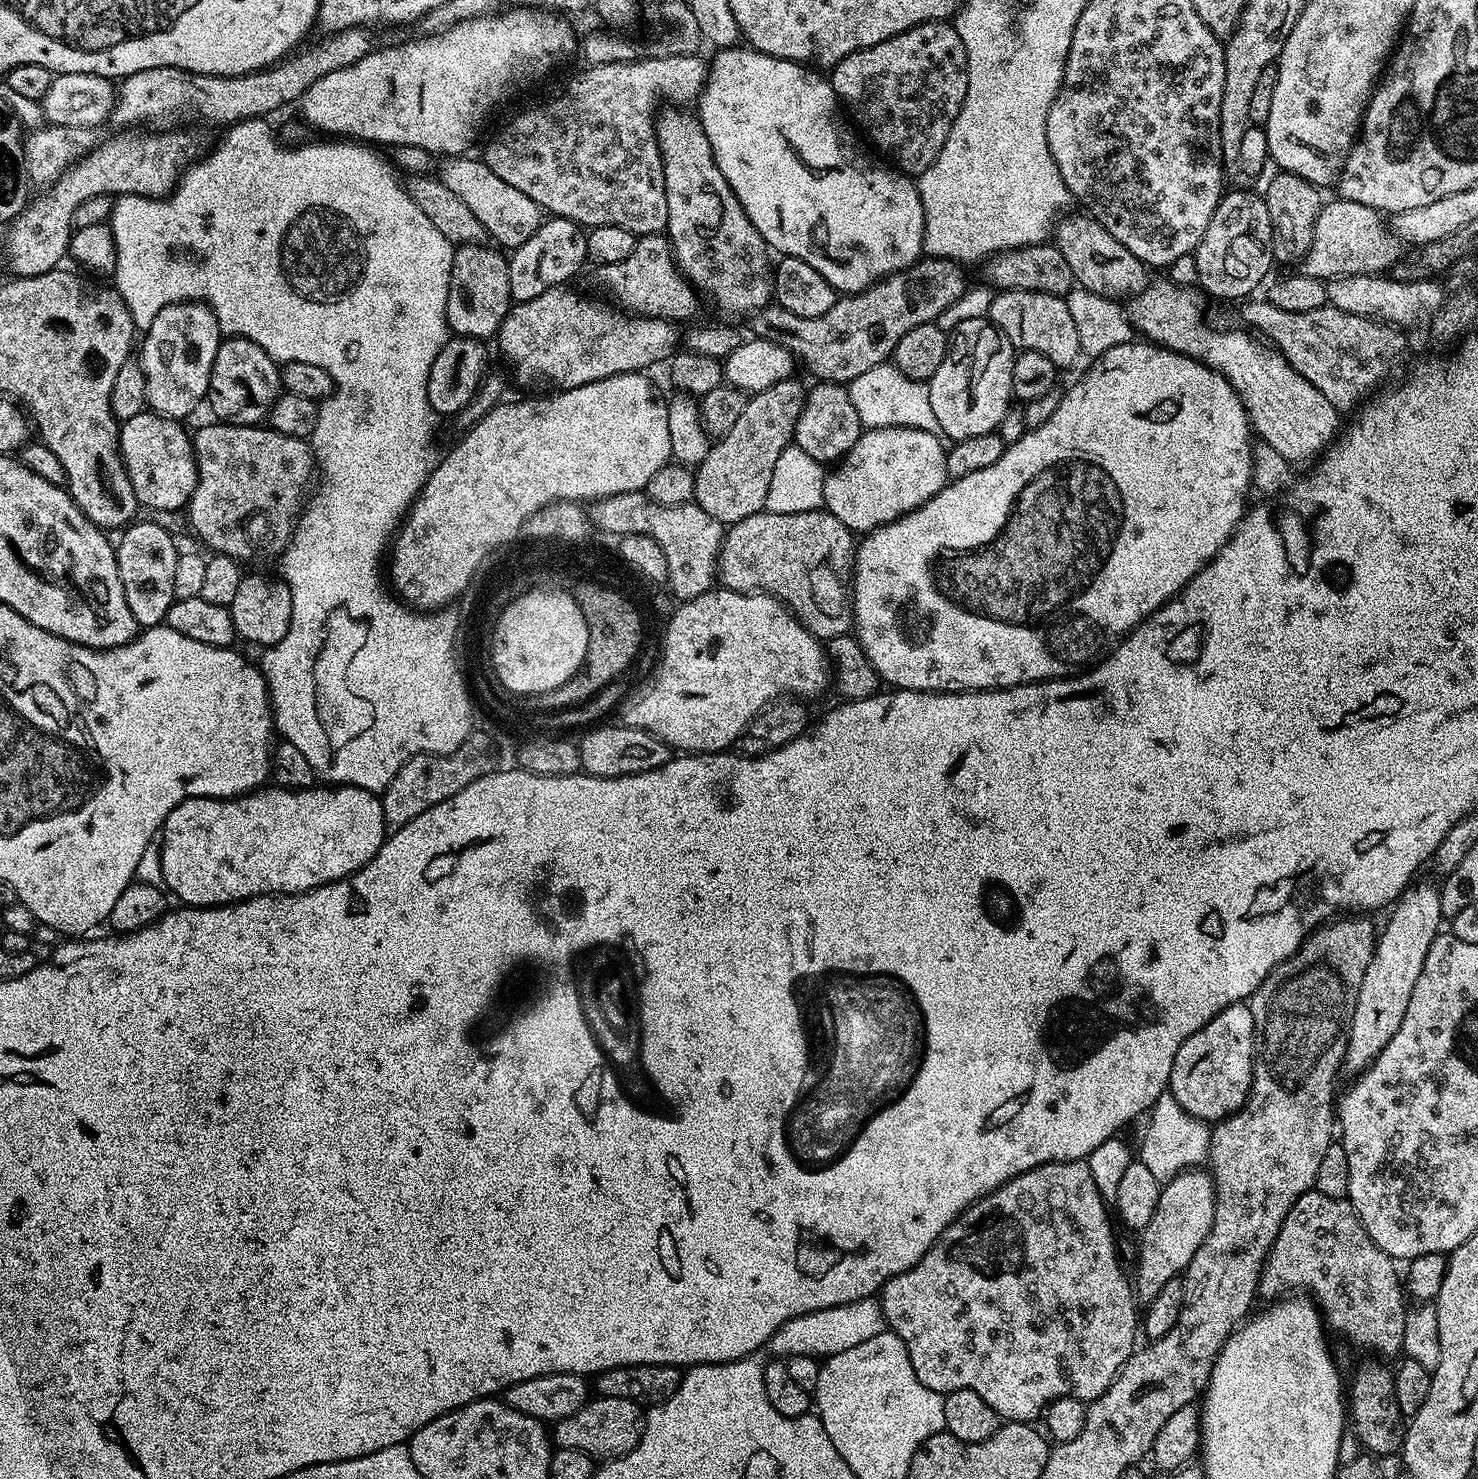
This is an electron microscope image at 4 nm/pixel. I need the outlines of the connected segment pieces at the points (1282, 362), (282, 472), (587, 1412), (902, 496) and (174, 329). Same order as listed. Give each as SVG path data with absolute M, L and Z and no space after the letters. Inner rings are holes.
M1167 278L1155 280L1145 284L1138 295L1127 301L1127 318L1133 329L1139 335L1141 332L1144 335L1141 337L1145 341L1159 344L1161 348L1168 348L1172 352L1180 352L1191 360L1197 360L1199 364L1205 364L1206 367L1225 376L1232 389L1238 394L1242 406L1247 410L1248 422L1252 430L1259 439L1274 446L1274 450L1278 450L1278 454L1282 454L1282 458L1286 458L1288 464L1299 466L1299 464L1309 463L1308 465L1311 465L1319 460L1341 431L1342 420L1340 424L1341 413L1338 409L1330 402L1326 402L1326 397L1317 388L1310 386L1310 382L1306 382L1302 374L1295 372L1286 362L1284 355L1267 343L1261 342L1251 331L1239 332L1236 328L1211 328L1204 321L1205 297L1196 288L1183 288Z
M211 423L191 433L196 455L196 485L188 499L186 513L193 534L206 547L212 548L208 550L213 553L241 562L260 560L263 556L279 557L284 547L292 542L294 525L309 491L308 483L317 467L311 443L275 432L270 426Z
M597 1395L574 1414L570 1414L570 1418L555 1421L554 1440L561 1448L577 1448L587 1456L607 1462L616 1459L617 1456L630 1454L630 1450L634 1450L634 1446L638 1446L642 1438L644 1425L641 1405L626 1398Z
M870 428L861 431L858 442L854 442L844 459L825 475L824 508L832 512L834 518L838 518L838 522L845 524L854 534L870 533L905 516L907 512L913 512L915 508L934 498L934 494L938 494L949 483L948 453L946 444L944 446L943 443L945 441L941 437L913 428Z
M185 300L182 304L171 304L154 317L154 322L143 333L144 341L138 344L138 359L142 366L142 374L146 378L147 407L171 420L183 421L199 404L205 403L210 386L210 370L214 366L214 354L218 354L218 346L222 333L218 326L218 318L211 306L198 300Z

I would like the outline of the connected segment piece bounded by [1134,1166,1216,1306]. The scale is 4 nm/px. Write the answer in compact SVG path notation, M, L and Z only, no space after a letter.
M1197 1166L1180 1172L1160 1189L1158 1207L1154 1218L1139 1233L1140 1253L1136 1256L1134 1295L1141 1305L1148 1305L1158 1298L1166 1282L1177 1279L1190 1266L1190 1258L1202 1246L1214 1220L1216 1209L1216 1184L1211 1171Z

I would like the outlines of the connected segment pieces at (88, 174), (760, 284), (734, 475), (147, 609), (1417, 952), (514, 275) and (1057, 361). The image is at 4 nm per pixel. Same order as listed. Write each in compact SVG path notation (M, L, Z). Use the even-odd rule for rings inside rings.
M120 130L117 136L101 139L91 152L80 157L51 184L45 196L37 200L35 197L11 221L7 229L8 264L13 273L16 276L37 276L50 272L59 265L56 263L60 259L68 256L68 244L74 231L74 210L78 210L86 198L116 193L163 198L172 193L186 169L191 168L201 155L195 134L178 131Z
M664 107L656 114L656 141L666 178L666 235L671 259L689 284L701 293L708 292L722 315L751 317L774 296L768 243L758 234L754 222L746 218L730 182L722 178L718 162L714 162L714 150L710 150L710 138L706 138L699 119L683 107Z
M793 378L774 382L774 386L749 395L745 402L745 409L738 417L738 422L734 423L726 435L719 437L711 445L705 460L695 469L696 494L694 502L699 508L706 510L706 514L710 514L710 518L718 518L720 524L731 526L742 522L742 518L750 518L750 514L765 511L764 503L766 494L770 494L770 478L774 478L774 466L782 455L782 450L786 450L788 445L793 443L798 418L804 409L806 388L803 388L798 380Z
M142 520L127 525L119 533L120 541L115 541L114 547L118 574L122 578L122 590L126 594L126 606L130 606L130 614L134 614L137 625L145 629L165 623L172 601L176 599L174 562L178 547L176 548L171 534L162 525Z
M1413 883L1395 901L1391 912L1388 925L1376 937L1376 949L1370 966L1366 966L1366 974L1362 974L1362 986L1358 986L1342 1065L1345 1073L1363 1072L1376 1061L1390 1038L1398 1034L1398 1026L1402 1026L1402 1018L1406 1018L1406 1006L1410 1006L1410 994L1414 994L1414 982L1426 960L1426 950L1430 950L1430 942L1434 942L1441 931L1440 889L1435 883Z
M552 216L541 223L540 228L522 246L511 249L507 257L510 274L510 294L513 301L523 302L546 294L546 290L569 283L568 280L588 260L586 232L575 220Z
M1030 290L997 291L988 308L987 319L1000 329L1002 335L1012 343L1013 349L1044 354L1058 370L1064 370L1076 359L1081 359L1077 327L1063 296Z

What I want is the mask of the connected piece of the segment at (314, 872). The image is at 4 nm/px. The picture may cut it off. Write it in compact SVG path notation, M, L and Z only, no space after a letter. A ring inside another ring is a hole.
M349 784L339 786L313 786L310 788L281 788L279 786L261 786L254 792L245 792L242 796L230 796L223 800L213 796L194 796L183 800L166 818L162 831L158 836L160 853L162 854L162 878L166 878L166 889L177 896L181 905L190 908L219 908L222 904L237 904L240 900L250 900L254 896L274 896L277 894L295 894L297 892L309 892L323 884L329 884L335 880L346 878L354 874L378 850L386 839L384 827L384 811L380 805L381 797L374 792L367 792L361 788L355 788Z

